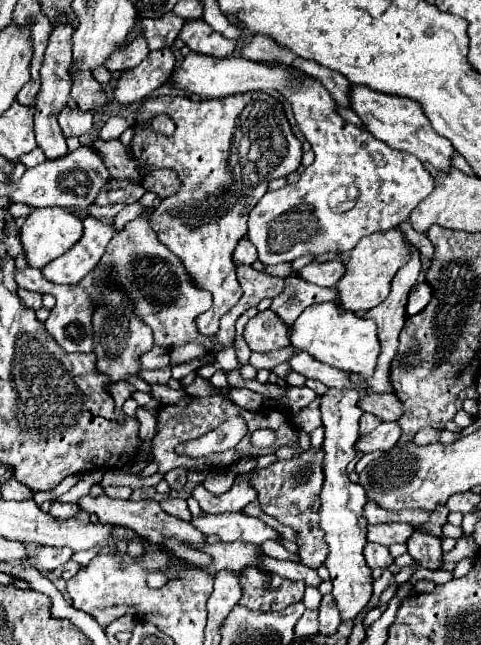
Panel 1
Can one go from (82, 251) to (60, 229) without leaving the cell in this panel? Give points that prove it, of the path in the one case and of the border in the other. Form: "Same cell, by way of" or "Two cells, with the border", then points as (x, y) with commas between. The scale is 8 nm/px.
Two cells, with the border (42, 270), (46, 265), (49, 265), (54, 259), (69, 251), (80, 241), (83, 235), (83, 221)

